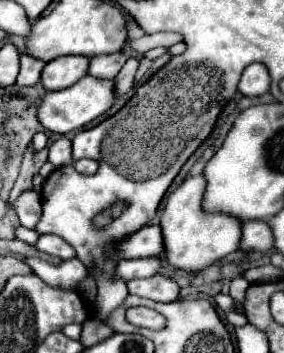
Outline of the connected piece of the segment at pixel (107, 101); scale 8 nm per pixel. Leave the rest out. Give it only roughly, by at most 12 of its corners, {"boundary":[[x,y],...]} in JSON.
{"boundary":[[86,75],[48,91],[38,119],[48,131],[86,127],[116,101],[116,83]]}

